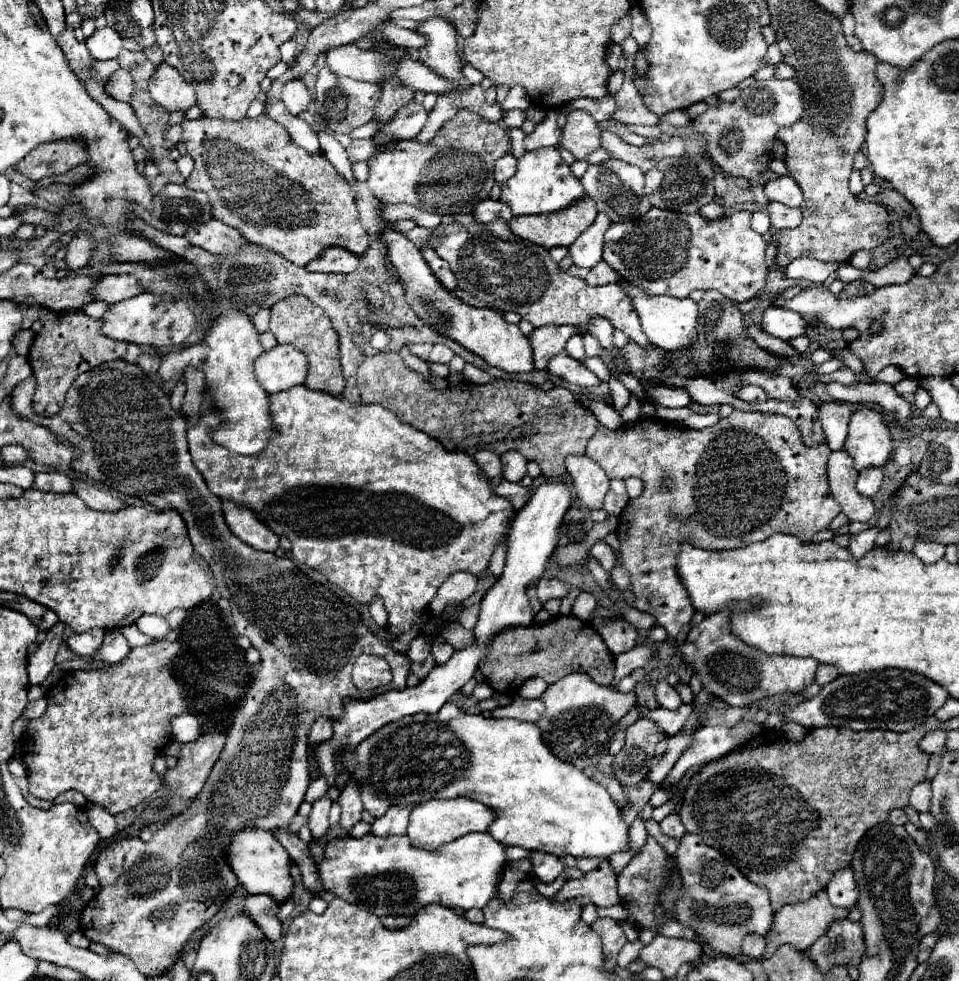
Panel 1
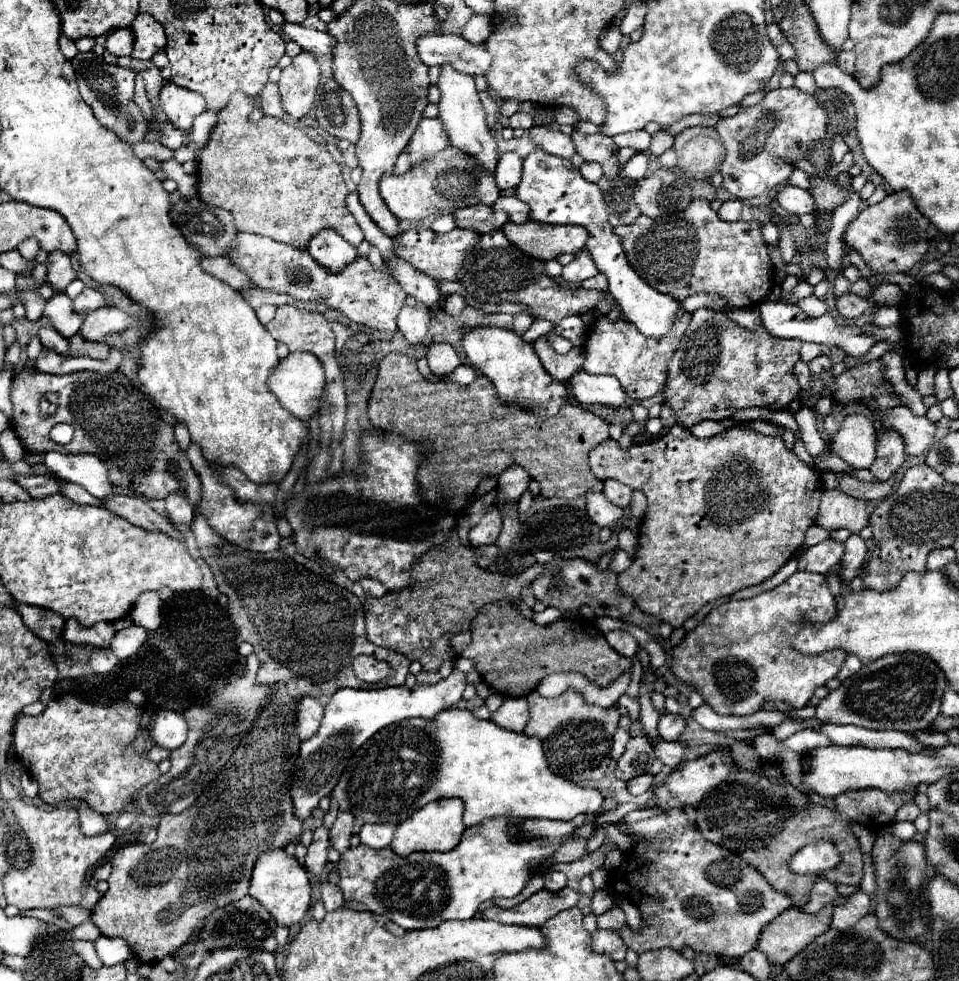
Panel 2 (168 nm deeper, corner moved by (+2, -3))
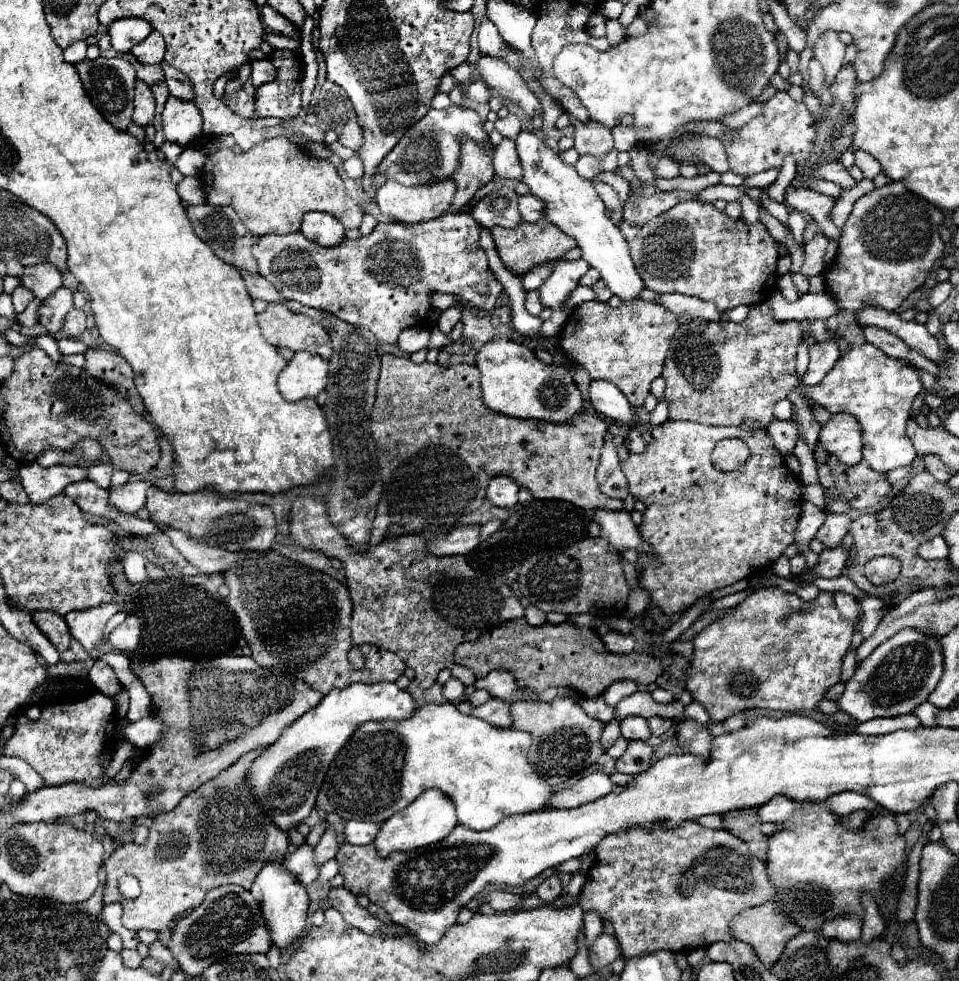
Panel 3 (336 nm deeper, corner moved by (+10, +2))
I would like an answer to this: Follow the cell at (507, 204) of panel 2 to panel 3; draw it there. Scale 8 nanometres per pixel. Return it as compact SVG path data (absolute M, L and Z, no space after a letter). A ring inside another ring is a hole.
M525 194L525 196L517 198L517 208L521 212L523 222L537 222L537 220L541 220L541 212L545 206L535 196Z

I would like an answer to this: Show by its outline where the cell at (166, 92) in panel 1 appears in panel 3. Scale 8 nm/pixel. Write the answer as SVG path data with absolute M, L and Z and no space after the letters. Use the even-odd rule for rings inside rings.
M169 96L163 110L163 132L171 142L189 146L193 138L201 136L201 112L193 100Z

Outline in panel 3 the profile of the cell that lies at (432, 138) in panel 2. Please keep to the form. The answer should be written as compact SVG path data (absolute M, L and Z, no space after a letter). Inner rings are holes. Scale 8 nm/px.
M449 106L445 110L429 110L415 126L411 126L407 130L407 134L393 148L393 152L389 152L389 156L385 156L379 172L383 172L383 174L387 174L387 178L397 180L407 186L429 184L429 182L449 178L457 168L459 136L469 136L477 142L483 142L487 138L483 122L479 120L479 114L475 110L459 108L459 106ZM417 138L429 140L431 146L411 146Z

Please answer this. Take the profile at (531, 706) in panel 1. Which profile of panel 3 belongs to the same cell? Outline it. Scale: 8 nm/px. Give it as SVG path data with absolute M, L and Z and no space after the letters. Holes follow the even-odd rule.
M491 698L485 704L475 706L471 710L471 714L485 720L485 722L489 722L491 726L497 726L497 728L509 728L511 726L509 704L503 702L503 700L497 700L497 698Z

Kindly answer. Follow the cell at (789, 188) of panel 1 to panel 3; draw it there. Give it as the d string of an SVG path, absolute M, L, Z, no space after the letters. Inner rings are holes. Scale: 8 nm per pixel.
M789 186L785 190L785 200L783 200L791 210L799 210L805 212L809 216L813 216L813 220L819 224L821 232L829 238L829 240L837 240L841 236L841 228L837 228L831 220L829 220L829 212L833 208L833 198L825 196L825 194L817 194L809 188L793 188Z

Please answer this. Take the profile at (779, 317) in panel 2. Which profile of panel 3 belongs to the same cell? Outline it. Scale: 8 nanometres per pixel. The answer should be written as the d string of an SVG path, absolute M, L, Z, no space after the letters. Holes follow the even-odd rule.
M865 326L863 328L863 338L869 344L877 346L879 350L883 350L887 356L893 356L893 358L909 358L917 368L925 368L925 370L929 370L935 376L939 374L939 366L937 364L933 364L931 360L921 358L921 354L909 350L901 338L897 338L895 334L887 332L887 330L881 330L877 326Z

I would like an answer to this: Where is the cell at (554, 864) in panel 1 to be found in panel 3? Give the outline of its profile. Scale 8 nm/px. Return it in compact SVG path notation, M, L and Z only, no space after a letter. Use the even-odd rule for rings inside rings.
M557 874L549 876L549 878L537 888L537 896L539 896L541 900L545 900L545 902L553 902L557 896L561 896L561 892L563 892L563 886L561 886L561 880L559 880Z

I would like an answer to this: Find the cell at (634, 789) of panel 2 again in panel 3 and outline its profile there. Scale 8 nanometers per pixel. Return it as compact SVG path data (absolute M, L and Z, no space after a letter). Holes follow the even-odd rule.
M589 774L581 778L573 788L557 792L555 798L549 802L549 808L577 808L601 796L607 796L609 792L613 792L615 786L617 784L613 784L607 774Z

